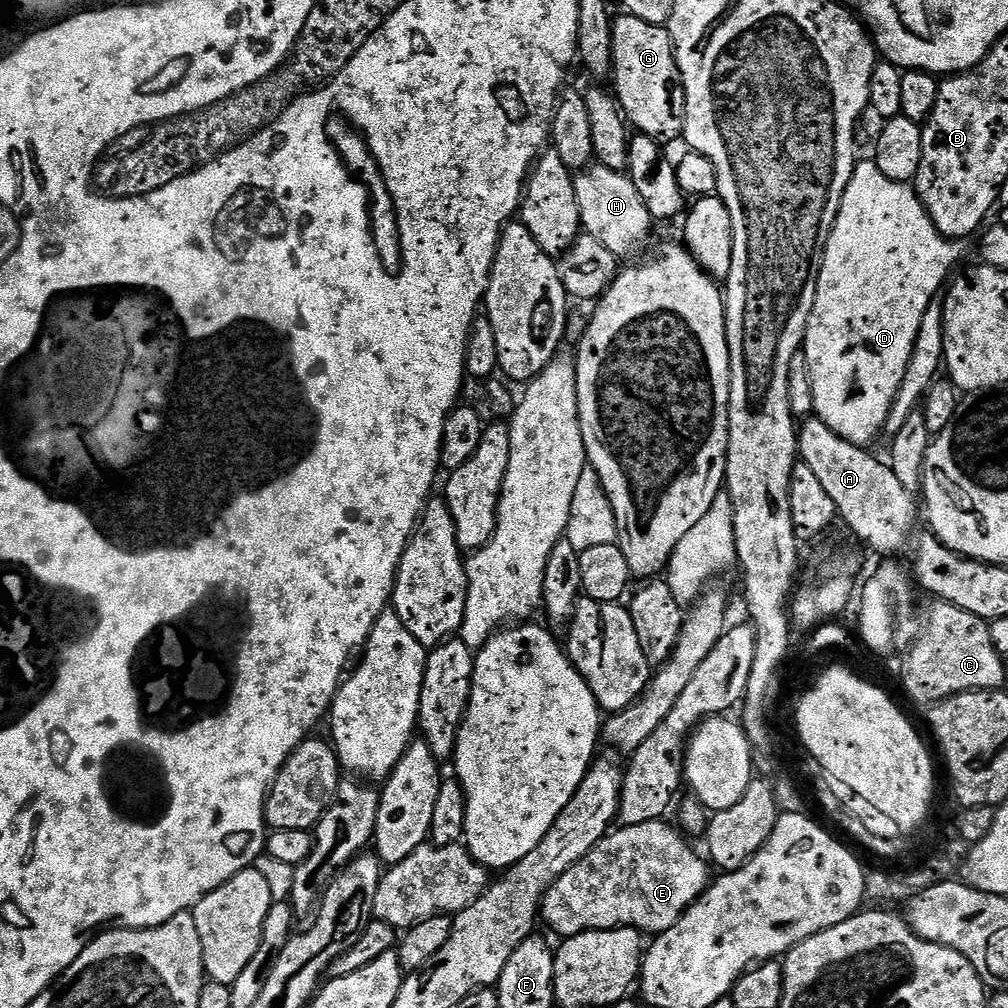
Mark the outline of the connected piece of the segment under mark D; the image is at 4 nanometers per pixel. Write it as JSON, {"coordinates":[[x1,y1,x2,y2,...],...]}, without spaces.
{"coordinates":[[874,162,857,163,854,174,846,186,846,194,840,203,838,218,834,222,832,233,824,247,824,257,818,274,818,286,814,294,814,310,810,310,810,318,802,345,802,351,806,354,810,366,815,415,822,422,826,422,826,426,830,426,830,430,834,430,834,434,838,434,843,440,849,440,851,444,868,446,879,432,885,431,892,403,902,386,902,378,906,378,906,366,910,362,910,354,914,350,914,342,918,338,918,326,922,326,922,314,926,314,926,306,930,306,930,302,936,296,941,295,946,281,953,275,954,269,957,267,955,264,959,262,960,255,964,252,964,246,963,243,948,239,937,230,930,214,924,209,920,195,916,193,916,189,911,183,903,184,886,178,886,174,882,174,882,170,878,170,878,166]]}

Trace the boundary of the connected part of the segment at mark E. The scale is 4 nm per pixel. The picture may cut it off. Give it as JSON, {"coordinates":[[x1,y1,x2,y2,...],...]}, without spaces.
{"coordinates":[[651,820,638,826,619,827,604,836,590,854,551,884,541,904,541,919,546,919,560,938,619,927,634,928,641,934,670,930,670,926,674,926,685,909,704,893,710,883,707,861,692,850,690,842,679,829,673,828,667,821]]}

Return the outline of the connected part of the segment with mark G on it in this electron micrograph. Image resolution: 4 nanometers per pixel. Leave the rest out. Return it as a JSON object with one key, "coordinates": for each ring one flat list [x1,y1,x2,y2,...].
{"coordinates":[[629,14,621,15,617,15,612,22,610,77,614,95,620,102,620,111,637,133,659,142,672,140,675,136,677,139,684,130,686,98,676,51,667,27,651,25]]}

